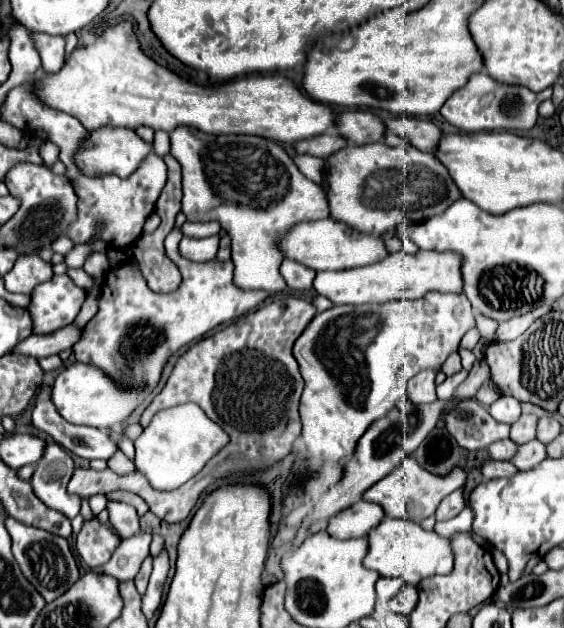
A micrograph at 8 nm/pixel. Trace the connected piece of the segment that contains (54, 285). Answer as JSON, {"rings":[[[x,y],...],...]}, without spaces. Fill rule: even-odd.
{"rings":[[[54,275],[50,281],[38,285],[32,291],[32,305],[28,307],[34,319],[36,333],[52,333],[64,325],[70,325],[80,313],[84,299],[86,299],[86,291],[76,287],[68,275]]]}

